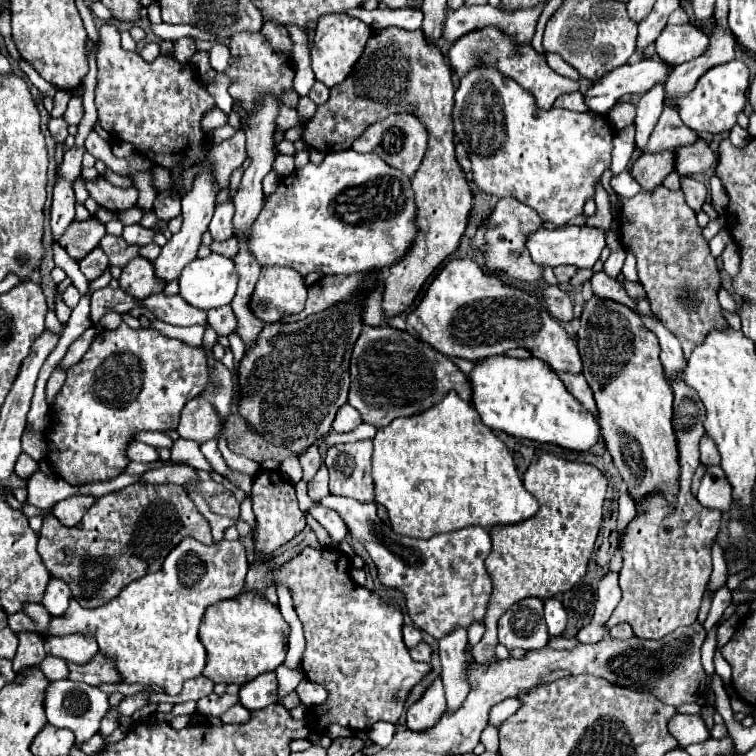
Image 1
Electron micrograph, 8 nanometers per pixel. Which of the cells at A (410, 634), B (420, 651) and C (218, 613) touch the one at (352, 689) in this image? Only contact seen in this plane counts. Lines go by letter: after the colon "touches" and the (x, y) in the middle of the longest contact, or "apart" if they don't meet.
A: touches (403, 638)
B: touches (414, 659)
C: touches (254, 589)

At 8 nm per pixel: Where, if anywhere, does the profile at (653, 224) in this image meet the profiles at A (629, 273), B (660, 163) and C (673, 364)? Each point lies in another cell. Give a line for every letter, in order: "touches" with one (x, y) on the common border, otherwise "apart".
A: touches (636, 264)
B: touches (651, 191)
C: touches (674, 336)

